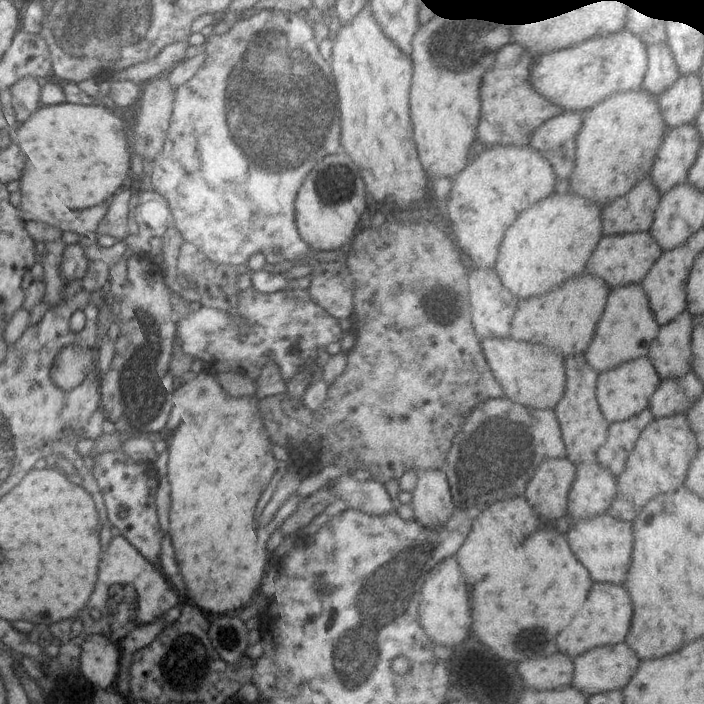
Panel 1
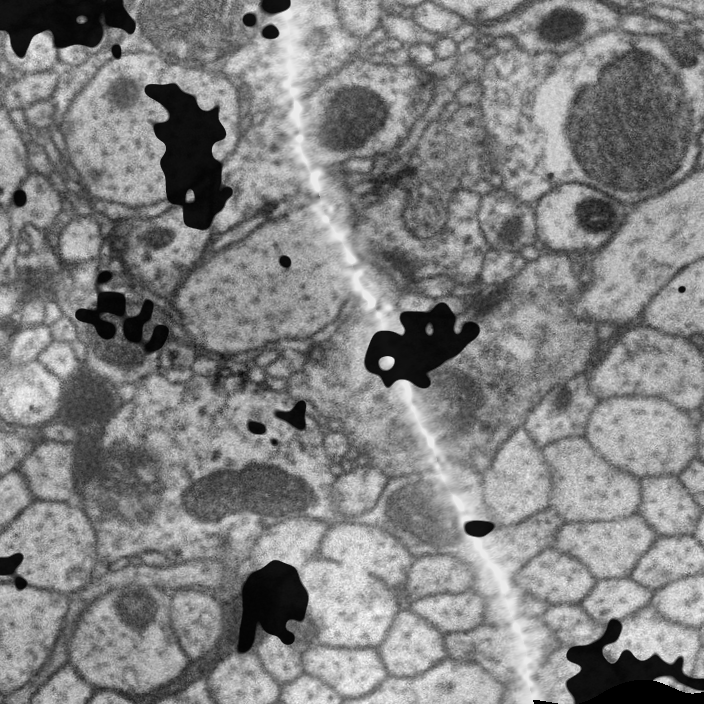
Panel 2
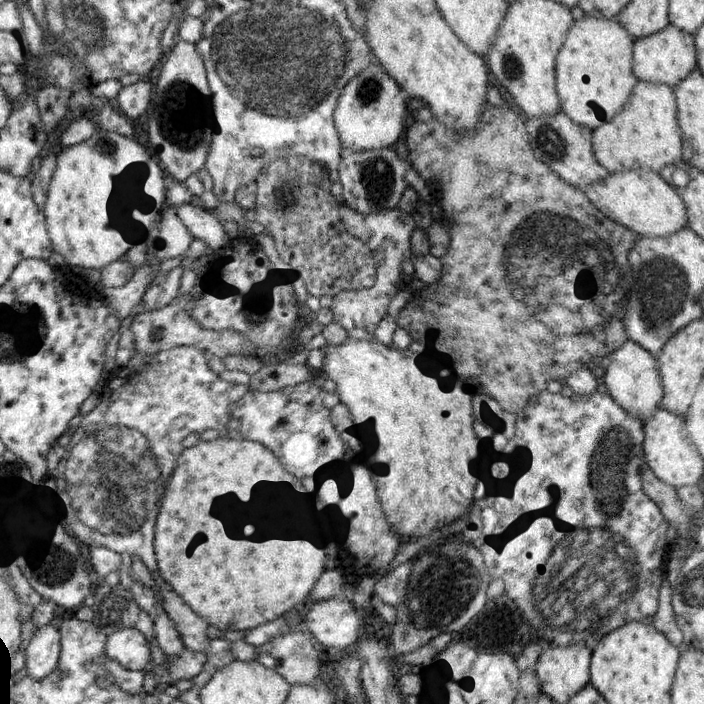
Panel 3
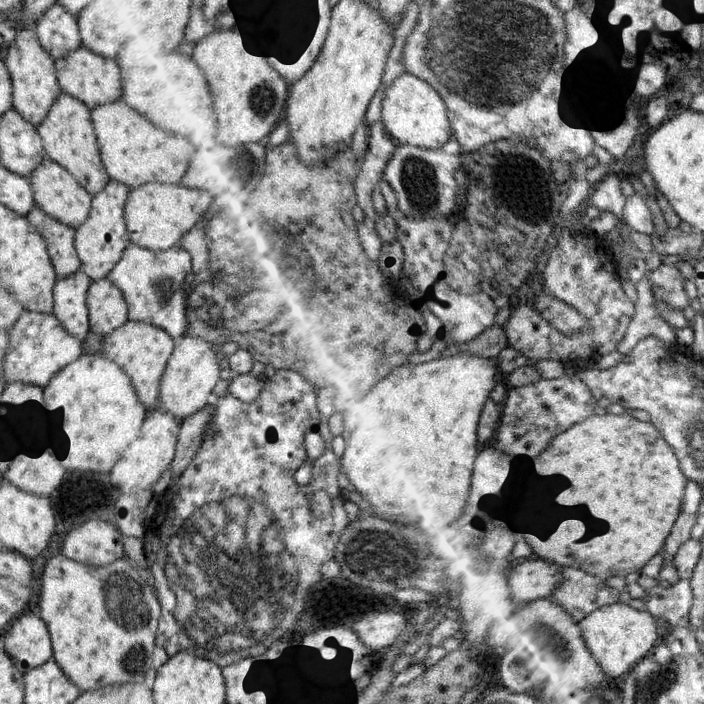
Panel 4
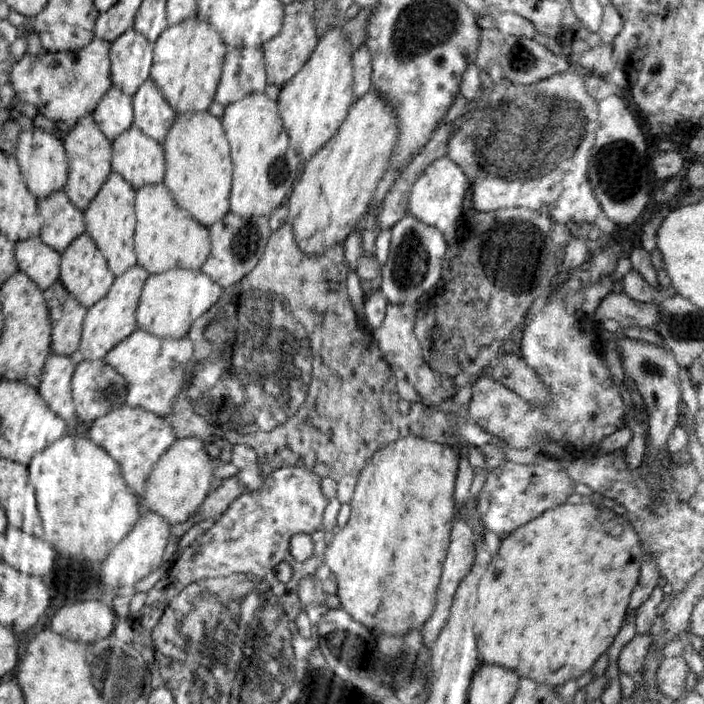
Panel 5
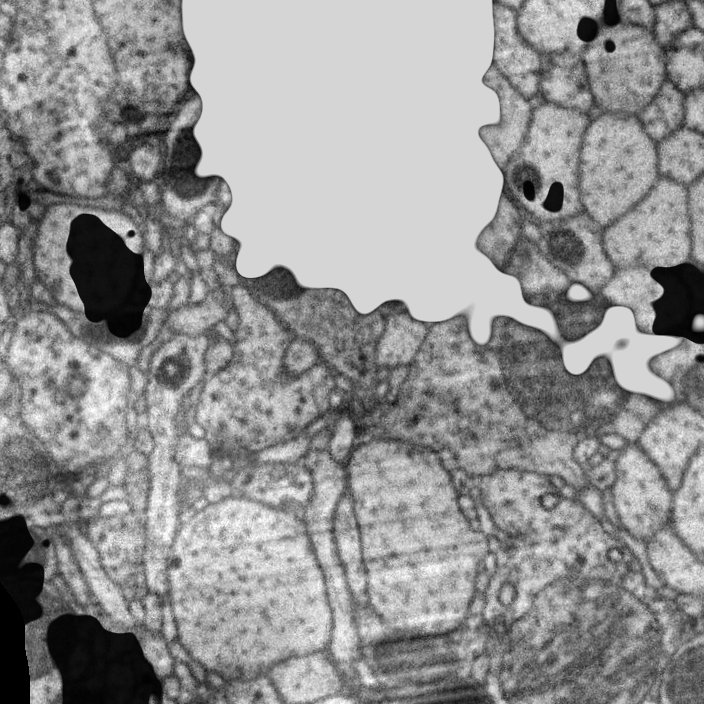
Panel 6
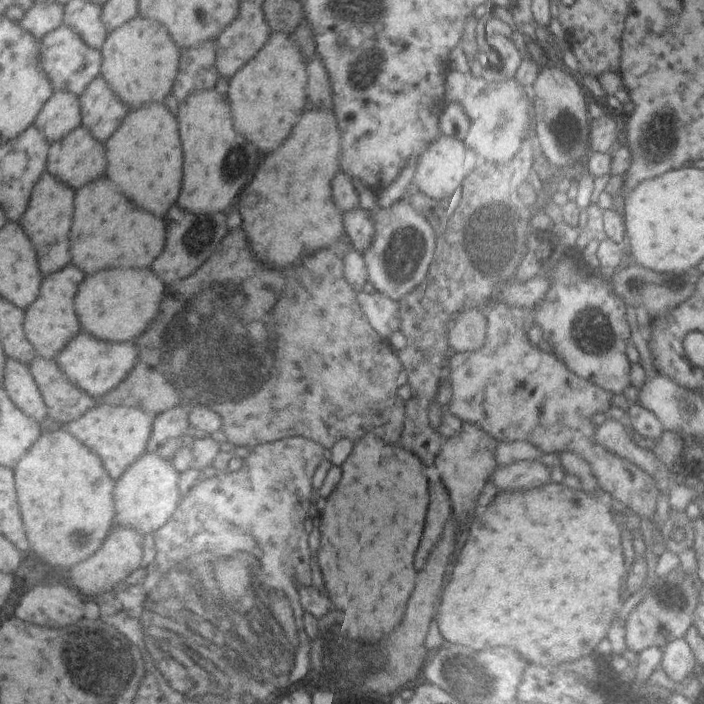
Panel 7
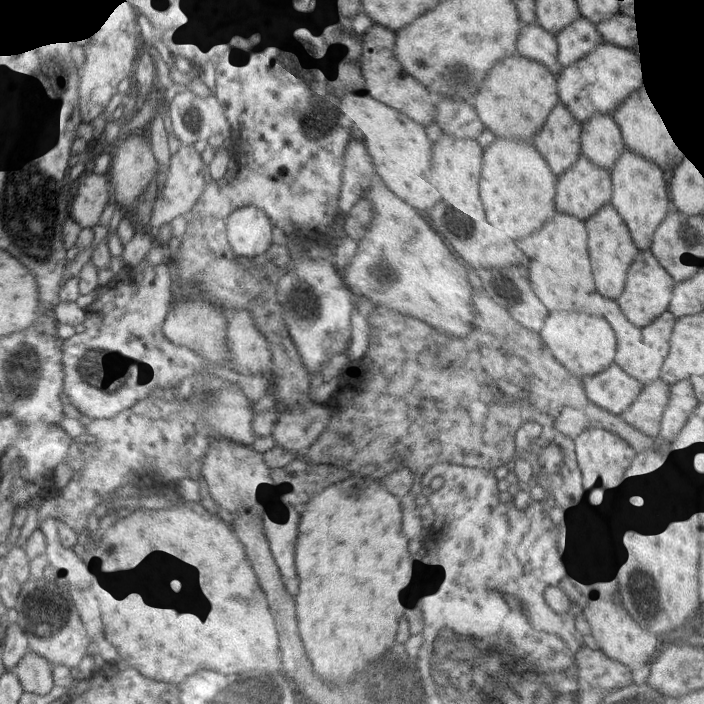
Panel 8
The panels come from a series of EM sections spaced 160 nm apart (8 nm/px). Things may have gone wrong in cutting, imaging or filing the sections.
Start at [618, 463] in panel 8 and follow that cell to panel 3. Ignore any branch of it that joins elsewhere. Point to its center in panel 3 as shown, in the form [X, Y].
[683, 361]

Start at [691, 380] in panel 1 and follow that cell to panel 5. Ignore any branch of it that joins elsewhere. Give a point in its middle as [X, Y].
[42, 265]

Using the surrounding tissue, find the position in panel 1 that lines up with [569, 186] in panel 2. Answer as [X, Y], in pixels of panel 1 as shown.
[296, 202]

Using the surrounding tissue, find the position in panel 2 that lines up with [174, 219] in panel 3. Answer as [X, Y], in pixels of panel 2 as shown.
[458, 22]

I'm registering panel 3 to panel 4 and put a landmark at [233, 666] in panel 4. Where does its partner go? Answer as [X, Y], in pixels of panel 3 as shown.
[574, 663]

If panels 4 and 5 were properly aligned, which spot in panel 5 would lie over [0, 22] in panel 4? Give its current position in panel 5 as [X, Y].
[62, 85]

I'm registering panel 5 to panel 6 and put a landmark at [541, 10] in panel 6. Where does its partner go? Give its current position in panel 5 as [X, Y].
[264, 15]

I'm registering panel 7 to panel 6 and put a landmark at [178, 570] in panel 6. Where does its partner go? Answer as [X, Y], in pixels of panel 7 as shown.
[611, 555]

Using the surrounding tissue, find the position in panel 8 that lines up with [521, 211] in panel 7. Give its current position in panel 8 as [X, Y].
[169, 259]

